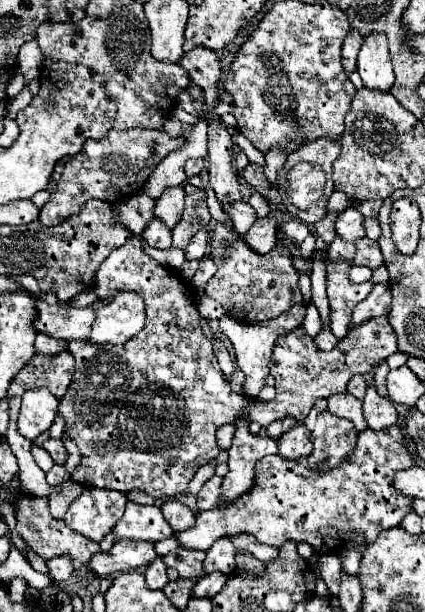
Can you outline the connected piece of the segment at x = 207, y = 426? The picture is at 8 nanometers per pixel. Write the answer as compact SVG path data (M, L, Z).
M130 240L128 244L110 252L110 256L100 264L96 272L96 296L114 296L122 290L140 292L146 300L146 326L126 344L88 344L72 340L68 342L68 350L76 358L76 372L66 390L66 396L60 400L58 414L66 420L66 434L72 442L76 442L82 462L74 470L72 480L84 486L112 488L120 492L144 490L152 498L166 498L186 492L190 480L196 470L204 464L210 464L218 456L216 430L222 424L234 424L240 418L248 422L258 422L260 426L268 426L274 420L294 416L298 422L304 422L310 408L318 398L328 398L338 392L346 392L346 384L354 374L366 374L374 366L386 360L386 356L398 350L398 340L394 336L394 328L390 328L388 316L380 316L378 320L366 320L366 324L358 324L352 328L346 338L342 338L330 352L316 348L314 340L300 326L290 334L278 338L272 360L270 374L276 380L276 398L270 402L248 398L242 394L232 394L216 354L212 350L210 340L200 330L200 314L194 304L194 290L186 280L182 280L176 272L164 268L156 260L152 260L140 246L140 240Z

